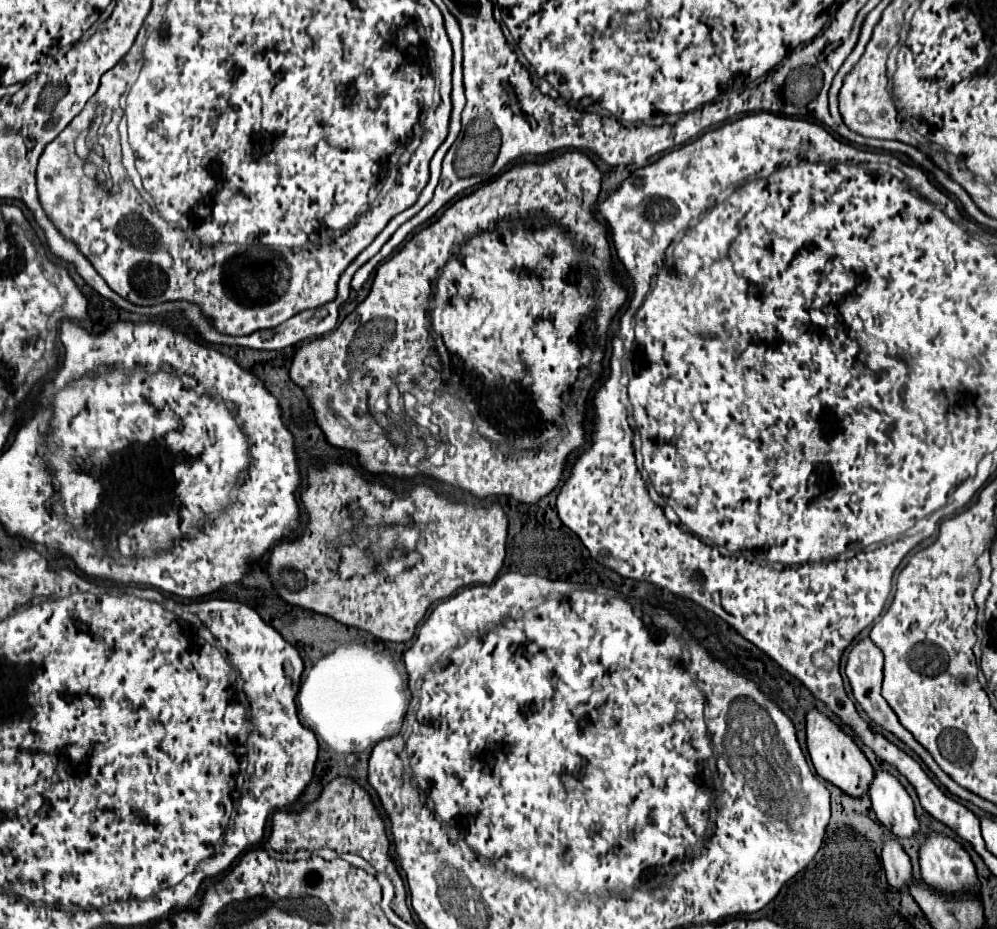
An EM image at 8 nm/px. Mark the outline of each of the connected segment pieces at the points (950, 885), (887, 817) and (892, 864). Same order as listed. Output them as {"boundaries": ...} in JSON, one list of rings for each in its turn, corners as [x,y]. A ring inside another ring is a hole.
{"boundaries":[[[[930,830],[928,836],[924,838],[924,844],[918,850],[918,860],[920,860],[920,874],[922,880],[932,886],[938,888],[942,892],[976,892],[980,890],[978,878],[976,878],[976,870],[974,864],[968,856],[968,852],[950,836]]],[[[874,770],[868,796],[882,826],[902,838],[914,836],[918,830],[914,804],[894,774],[888,774],[886,770]]],[[[882,836],[882,844],[884,844],[882,862],[884,862],[884,870],[890,886],[894,888],[908,886],[912,882],[912,866],[910,866],[908,854],[896,840],[888,836]]]]}

